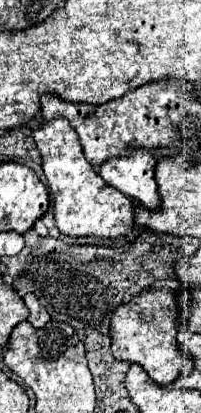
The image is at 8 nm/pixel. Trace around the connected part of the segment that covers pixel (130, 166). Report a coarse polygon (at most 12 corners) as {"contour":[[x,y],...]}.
{"contour":[[128,149],[98,175],[148,211],[160,209],[156,157]]}

